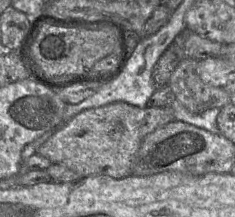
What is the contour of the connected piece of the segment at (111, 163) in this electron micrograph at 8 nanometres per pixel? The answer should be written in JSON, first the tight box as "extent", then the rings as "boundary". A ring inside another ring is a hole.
{"extent":[37,102,174,179],"boundary":[[[113,102],[75,115],[46,140],[37,153],[52,164],[64,164],[82,178],[106,175],[121,179],[131,175],[132,161],[142,140],[157,128],[174,121],[171,106],[140,108],[126,102]]]}

